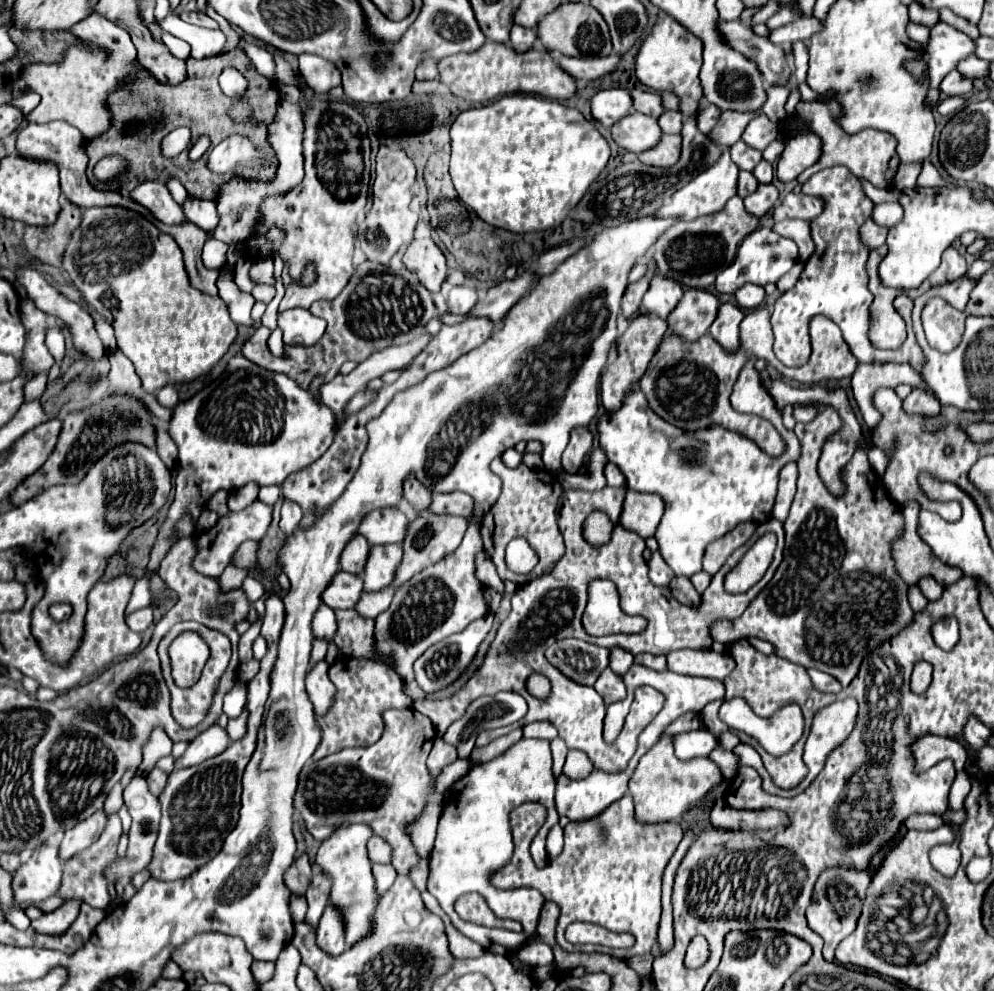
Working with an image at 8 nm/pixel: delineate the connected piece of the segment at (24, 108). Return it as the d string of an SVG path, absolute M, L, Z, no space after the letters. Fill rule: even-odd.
M27 93L17 99L14 99L10 105L19 108L24 115L28 115L39 104L39 95L36 93Z

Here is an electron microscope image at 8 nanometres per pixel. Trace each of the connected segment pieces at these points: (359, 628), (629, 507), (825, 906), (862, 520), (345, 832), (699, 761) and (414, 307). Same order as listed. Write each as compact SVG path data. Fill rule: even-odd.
M354 609L335 610L337 631L334 643L343 655L361 657L361 659L377 659L393 667L389 657L379 655L375 641L375 621L361 617Z
M629 491L625 497L625 505L623 505L619 523L639 533L643 539L647 539L655 533L663 517L663 511L665 511L665 501L659 495Z
M833 867L823 871L815 885L815 895L813 895L813 905L807 909L807 921L813 931L817 931L823 941L823 957L827 961L835 961L835 949L837 945L855 931L863 901L865 901L865 891L871 883L869 873L859 873L859 871L847 871L843 867Z
M825 407L811 423L795 425L803 451L797 461L797 495L789 517L783 523L783 563L741 617L711 623L711 637L725 645L751 635L759 637L775 647L775 655L827 671L847 687L855 679L861 661L883 645L887 637L895 637L899 629L911 625L915 611L907 599L909 585L899 577L891 557L893 541L905 533L905 519L901 507L887 495L881 477L873 473L867 461L867 449L859 447L842 469L842 478L847 485L843 497L831 495L819 479L817 461L821 447L827 435L839 431L839 425L839 413L833 407ZM863 573L873 575L869 595L867 583L853 583Z
M342 825L327 841L321 843L317 851L317 865L333 879L331 903L335 903L347 921L347 947L365 937L371 929L371 913L377 905L375 879L371 875L371 863L367 857L367 841L373 835L369 825Z
M661 737L655 747L645 753L633 773L633 777L629 779L629 793L635 801L635 819L639 823L663 823L663 821L679 821L681 815L695 803L701 799L701 793L707 793L711 787L715 787L717 783L723 781L723 775L719 771L719 767L707 759L707 757L693 757L691 761L681 761L675 757L673 753L673 737Z
M365 261L351 277L347 287L341 295L337 295L331 301L315 301L309 309L313 315L327 321L325 335L321 341L313 347L299 347L299 357L293 357L293 347L289 347L291 357L275 357L271 355L267 347L269 329L259 327L255 335L243 345L243 357L247 357L251 363L275 371L285 373L287 377L295 379L301 389L307 389L315 401L321 401L319 387L327 381L331 381L339 367L345 361L361 363L371 353L387 349L391 345L405 345L413 341L415 337L425 333L425 325L435 315L435 303L431 291L425 289L425 285L419 283L419 279L413 273L393 271L387 265L379 265L373 261Z

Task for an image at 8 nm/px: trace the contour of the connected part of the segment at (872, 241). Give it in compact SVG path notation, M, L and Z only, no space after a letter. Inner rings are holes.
M867 221L867 223L861 227L861 239L869 245L869 249L877 249L877 247L885 245L887 227L875 225L875 221Z

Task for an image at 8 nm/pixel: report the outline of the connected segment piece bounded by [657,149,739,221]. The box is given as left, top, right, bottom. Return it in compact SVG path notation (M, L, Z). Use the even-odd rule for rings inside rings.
M723 149L721 159L713 167L709 167L705 173L701 173L693 181L689 181L683 189L679 189L671 197L671 203L669 205L663 205L657 211L657 217L671 217L675 221L693 221L693 219L703 217L703 215L719 213L719 209L723 209L725 203L733 195L737 195L737 173L739 173L739 167L731 161L729 149Z

